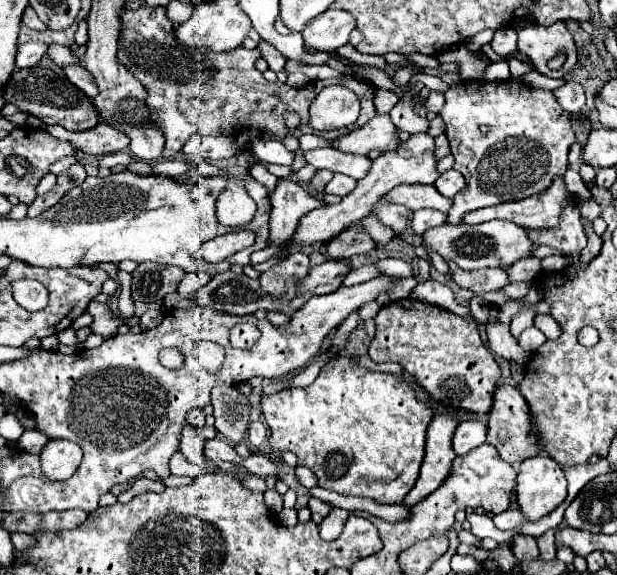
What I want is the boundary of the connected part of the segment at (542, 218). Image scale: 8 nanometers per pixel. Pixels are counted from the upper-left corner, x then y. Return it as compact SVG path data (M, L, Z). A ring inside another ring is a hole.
M556 176L552 180L552 184L542 192L542 194L534 194L530 198L524 198L520 202L504 202L504 204L498 204L498 206L490 206L490 208L482 208L482 210L476 210L476 212L470 212L466 214L464 222L466 224L482 224L482 222L490 222L490 220L508 220L508 222L514 222L518 226L524 226L524 228L538 228L538 230L554 230L560 226L560 214L562 210L568 206L568 204L574 204L576 198L568 192L566 184L564 184L564 178L562 176Z

